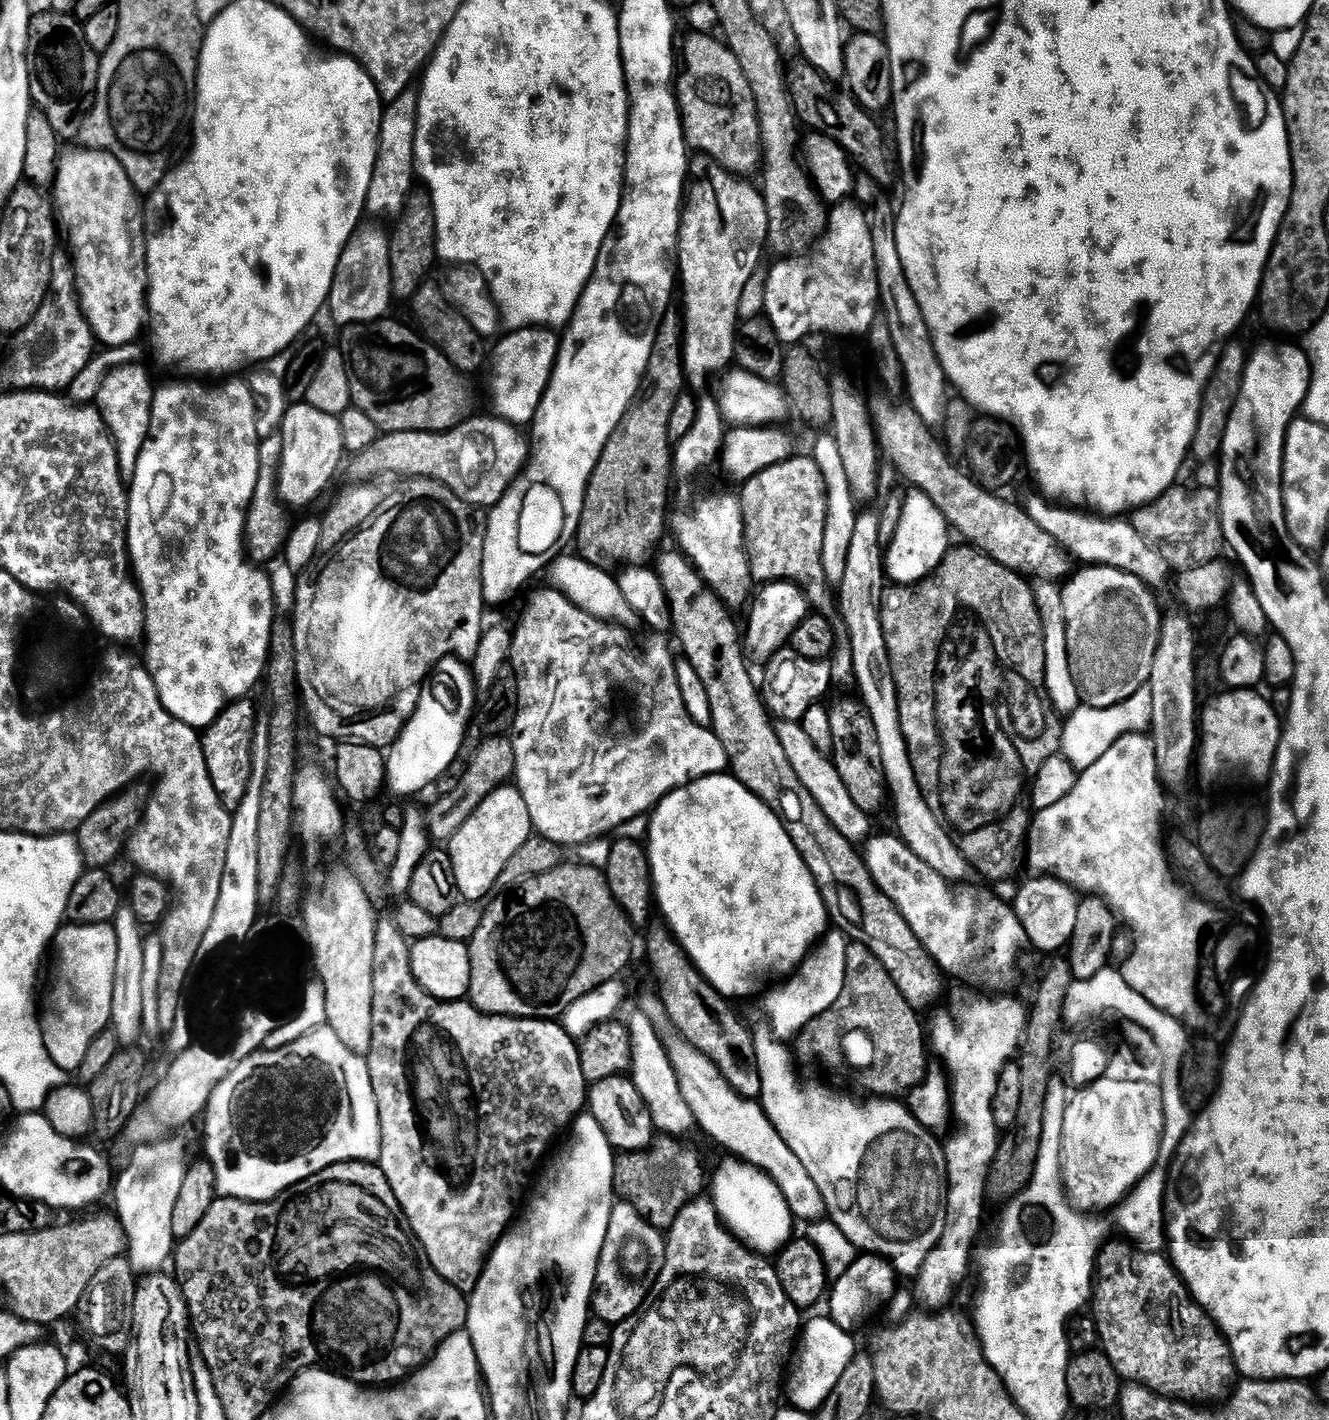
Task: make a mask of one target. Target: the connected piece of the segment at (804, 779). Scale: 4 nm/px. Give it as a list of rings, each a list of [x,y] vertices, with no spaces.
[[[781,721],[775,727],[775,732],[797,778],[799,778],[801,787],[817,802],[825,816],[829,818],[829,822],[851,842],[858,842],[858,839],[862,837],[865,839],[869,835],[869,817],[854,806],[853,799],[850,798],[849,791],[846,790],[845,783],[842,782],[835,764],[813,744],[804,732],[801,723]]]

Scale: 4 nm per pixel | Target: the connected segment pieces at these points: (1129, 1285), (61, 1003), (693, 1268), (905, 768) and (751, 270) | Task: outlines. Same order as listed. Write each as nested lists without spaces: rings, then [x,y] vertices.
[[[1128,1244],[1103,1245],[1098,1256],[1098,1279],[1094,1284],[1094,1299],[1090,1304],[1090,1312],[1096,1315],[1096,1332],[1100,1335],[1099,1347],[1108,1356],[1110,1363],[1116,1368],[1117,1374],[1128,1382],[1139,1382],[1145,1388],[1158,1393],[1160,1396],[1169,1397],[1177,1402],[1198,1402],[1196,1400],[1209,1396],[1212,1400],[1223,1401],[1225,1397],[1233,1391],[1234,1381],[1238,1373],[1232,1359],[1232,1349],[1228,1346],[1228,1341],[1224,1339],[1224,1333],[1216,1326],[1216,1321],[1192,1299],[1192,1293],[1185,1281],[1180,1279],[1180,1274],[1170,1263],[1169,1257],[1156,1252],[1135,1252]]]
[[[65,923],[54,937],[56,965],[52,968],[52,985],[44,996],[44,1016],[40,1020],[40,1032],[44,1036],[44,1049],[54,1066],[72,1064],[79,1069],[97,1036],[109,1027],[112,991],[115,984],[116,936],[111,923]]]
[[[708,1198],[690,1200],[684,1209],[677,1214],[675,1222],[666,1236],[667,1248],[665,1260],[659,1265],[658,1275],[664,1280],[674,1280],[680,1274],[680,1268],[690,1268],[688,1274],[698,1274],[698,1268],[712,1272],[714,1276],[726,1276],[732,1268],[736,1272],[730,1280],[744,1280],[752,1282],[755,1287],[774,1294],[773,1304],[788,1299],[782,1290],[780,1279],[775,1267],[768,1264],[763,1255],[757,1254],[751,1248],[737,1240],[722,1223],[716,1212],[716,1205]]]
[[[884,698],[877,701],[870,715],[878,734],[881,772],[889,790],[890,804],[894,806],[897,835],[932,871],[940,873],[949,882],[965,879],[965,874],[968,874],[967,861],[962,856],[957,841],[954,838],[952,840],[948,834],[949,829],[941,822],[939,815],[932,810],[926,810],[918,796],[918,790],[914,786],[914,772],[908,760],[907,744],[900,729],[897,703],[888,701]]]
[[[711,155],[697,157],[690,164],[691,187],[682,208],[678,284],[684,287],[684,375],[687,387],[699,394],[707,390],[712,372],[736,355],[739,299],[746,282],[761,267],[760,255],[769,239],[767,206],[761,189],[715,164]]]

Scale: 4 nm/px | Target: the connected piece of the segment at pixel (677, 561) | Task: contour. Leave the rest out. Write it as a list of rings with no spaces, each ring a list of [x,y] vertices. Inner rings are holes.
[[[674,550],[662,556],[659,557],[658,575],[668,596],[670,624],[673,629],[676,627],[676,636],[684,647],[687,663],[693,660],[716,660],[716,656],[712,656],[712,652],[716,652],[716,636],[724,636],[724,640],[720,640],[724,648],[732,648],[732,644],[742,640],[741,629],[736,629],[732,621],[733,613],[679,551]],[[704,640],[712,640],[712,644],[704,648]]]

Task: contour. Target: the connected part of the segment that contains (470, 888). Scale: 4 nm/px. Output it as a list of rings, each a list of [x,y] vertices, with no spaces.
[[[515,786],[495,788],[482,803],[476,805],[464,825],[447,841],[446,851],[452,860],[457,893],[463,899],[464,896],[468,900],[482,899],[492,887],[501,883],[500,875],[506,870],[506,864],[533,835],[530,810],[526,810],[520,789]]]

